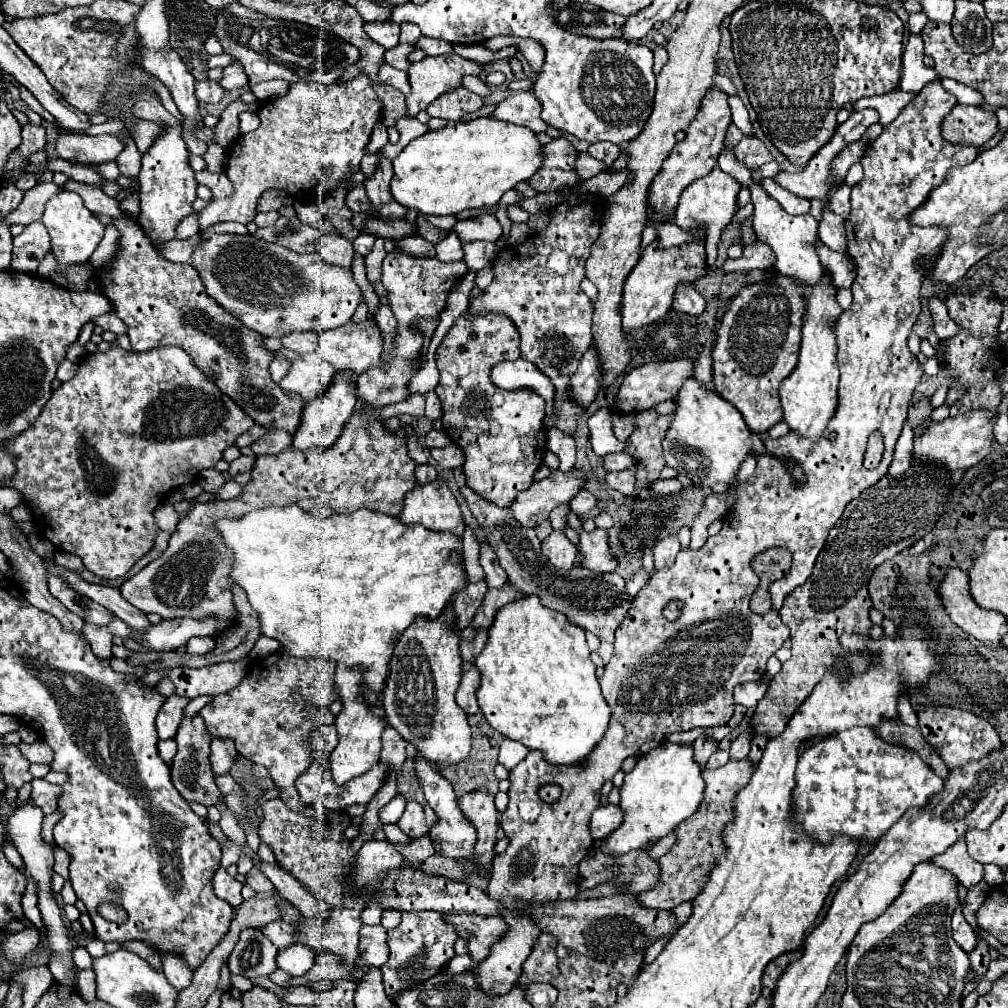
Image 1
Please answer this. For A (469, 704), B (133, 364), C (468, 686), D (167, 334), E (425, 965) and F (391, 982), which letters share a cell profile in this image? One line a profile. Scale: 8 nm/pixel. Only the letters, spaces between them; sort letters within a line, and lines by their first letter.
A C
B
D
E F

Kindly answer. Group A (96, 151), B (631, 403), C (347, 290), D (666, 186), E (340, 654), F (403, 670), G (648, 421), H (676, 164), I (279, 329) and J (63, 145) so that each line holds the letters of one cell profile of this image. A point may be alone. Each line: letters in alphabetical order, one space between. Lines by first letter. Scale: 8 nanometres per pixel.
A J
B
C I
D H
E
F
G

